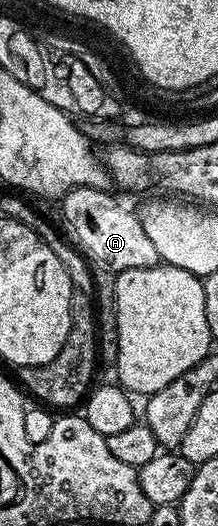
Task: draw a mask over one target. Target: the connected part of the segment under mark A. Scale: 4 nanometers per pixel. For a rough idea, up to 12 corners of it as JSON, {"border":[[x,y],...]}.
{"border":[[103,189],[60,198],[68,236],[98,270],[155,267],[132,208]]}

